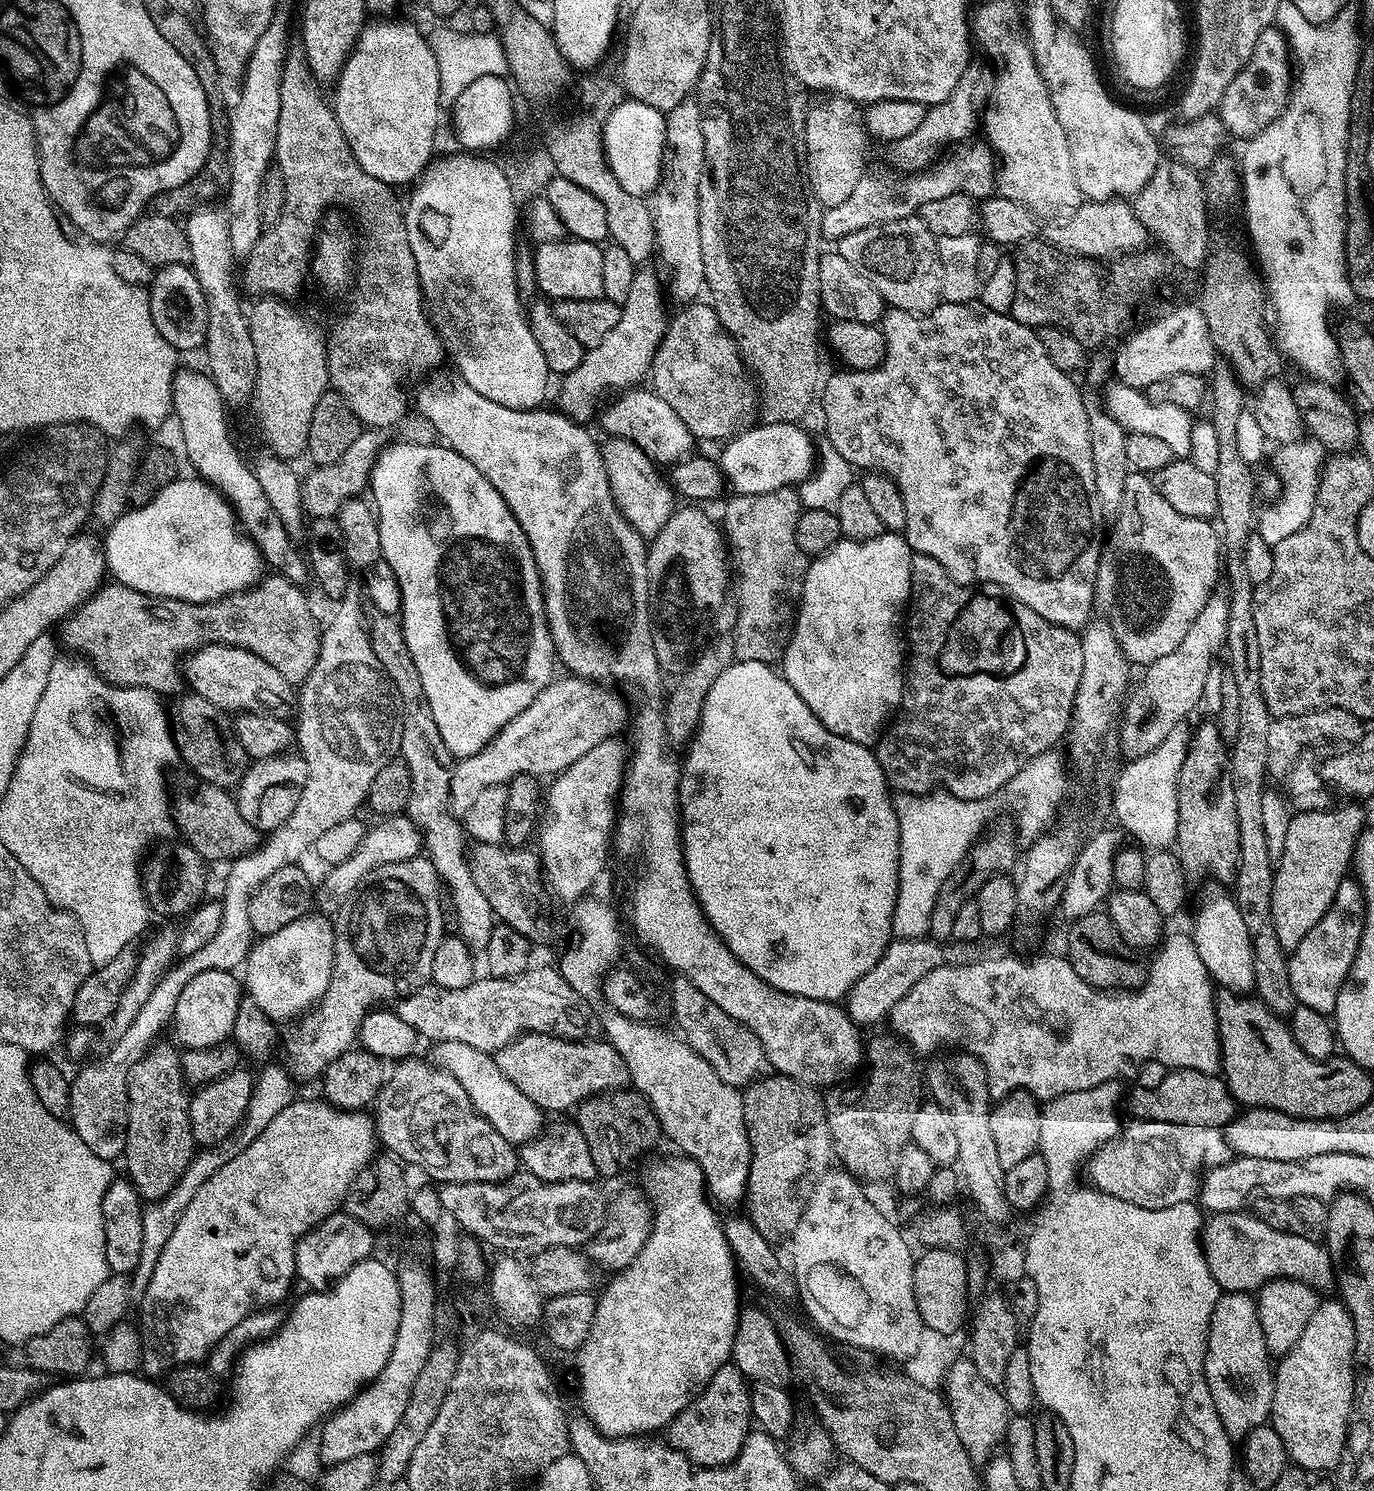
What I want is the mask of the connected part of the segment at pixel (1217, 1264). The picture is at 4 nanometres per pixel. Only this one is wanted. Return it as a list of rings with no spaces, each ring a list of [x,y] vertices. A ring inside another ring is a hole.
[[[1248,1210],[1209,1215],[1202,1224],[1202,1247],[1210,1274],[1225,1293],[1252,1294],[1262,1285],[1282,1279],[1300,1280],[1317,1290],[1331,1289],[1336,1283],[1336,1269],[1327,1247],[1270,1226]]]

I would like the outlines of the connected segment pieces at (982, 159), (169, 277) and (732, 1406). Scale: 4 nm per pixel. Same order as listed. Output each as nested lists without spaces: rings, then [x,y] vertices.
[[[987,143],[975,144],[953,147],[945,160],[937,159],[931,166],[908,174],[912,176],[891,176],[888,172],[876,172],[873,176],[864,174],[846,202],[823,209],[820,217],[821,237],[825,241],[838,242],[854,230],[864,230],[870,226],[889,224],[907,216],[917,215],[920,208],[926,206],[926,202],[946,198],[949,194],[964,192],[977,202],[993,195],[997,191],[997,157]]]
[[[167,264],[165,268],[156,268],[151,284],[147,285],[150,298],[150,318],[158,326],[158,334],[170,342],[177,353],[192,352],[204,348],[204,339],[208,333],[208,307],[198,286],[198,278],[188,264]]]
[[[729,1362],[721,1366],[714,1378],[668,1423],[667,1443],[702,1468],[724,1468],[733,1464],[753,1427],[752,1393],[747,1376]]]

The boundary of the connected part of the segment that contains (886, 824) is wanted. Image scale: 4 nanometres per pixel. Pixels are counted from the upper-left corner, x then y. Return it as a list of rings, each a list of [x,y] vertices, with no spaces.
[[[736,660],[726,670],[722,670],[722,674],[718,674],[718,682],[714,682],[714,686],[710,686],[710,694],[706,694],[706,702],[702,706],[702,718],[699,726],[696,727],[695,736],[690,741],[690,747],[687,749],[687,752],[689,751],[688,757],[682,760],[680,773],[680,819],[682,821],[680,838],[684,849],[684,869],[688,872],[688,880],[692,883],[692,893],[696,895],[696,901],[699,902],[704,916],[712,923],[712,928],[722,937],[724,945],[736,955],[736,959],[744,963],[751,972],[758,974],[758,978],[762,978],[771,988],[777,988],[791,996],[840,1002],[847,997],[854,984],[882,958],[883,952],[887,950],[887,946],[894,936],[892,919],[900,899],[900,835],[898,834],[898,818],[892,805],[894,796],[889,789],[888,780],[884,777],[884,771],[878,762],[875,751],[867,744],[850,742],[850,738],[842,738],[838,734],[826,730],[826,726],[822,726],[822,722],[818,722],[818,718],[812,713],[810,706],[806,706],[806,702],[802,702],[802,698],[798,698],[794,686],[790,686],[790,682],[785,680],[779,671],[775,672],[776,670],[771,664]]]

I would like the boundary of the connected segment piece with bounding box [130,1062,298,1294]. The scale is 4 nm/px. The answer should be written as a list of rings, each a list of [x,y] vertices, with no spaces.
[[[283,1063],[266,1065],[261,1070],[260,1076],[258,1072],[255,1077],[252,1097],[248,1103],[243,1124],[235,1132],[229,1134],[222,1143],[201,1147],[193,1155],[182,1178],[172,1187],[170,1194],[166,1194],[160,1200],[151,1201],[145,1207],[142,1214],[142,1254],[138,1254],[138,1266],[130,1274],[133,1293],[143,1294],[146,1290],[146,1286],[150,1282],[150,1274],[154,1274],[158,1254],[162,1254],[166,1242],[170,1242],[170,1234],[174,1234],[174,1226],[178,1226],[178,1218],[182,1218],[182,1210],[186,1210],[186,1206],[190,1206],[190,1198],[194,1198],[194,1194],[198,1194],[202,1182],[214,1178],[214,1174],[218,1174],[218,1170],[222,1170],[222,1166],[226,1166],[226,1162],[230,1162],[230,1158],[242,1154],[242,1150],[246,1146],[250,1146],[250,1142],[254,1142],[254,1138],[258,1138],[258,1134],[262,1134],[262,1130],[266,1126],[270,1126],[270,1122],[274,1122],[274,1118],[278,1118],[278,1114],[282,1114],[282,1110],[286,1110],[286,1106],[290,1106],[292,1101],[297,1099],[298,1092],[296,1092],[295,1086],[297,1087],[293,1077]]]

